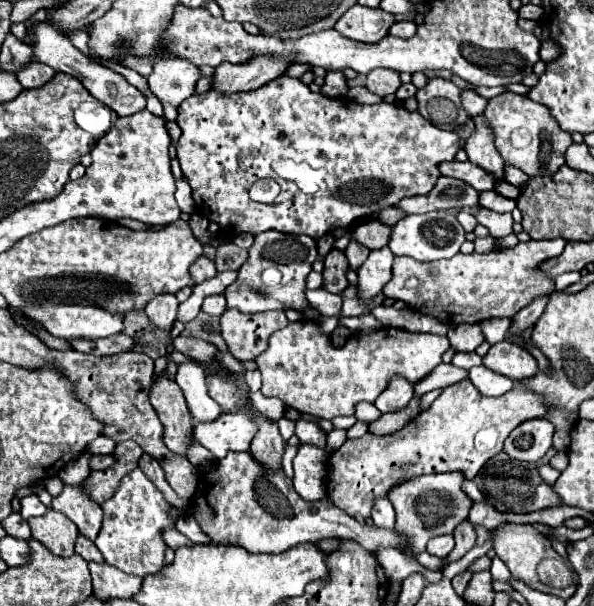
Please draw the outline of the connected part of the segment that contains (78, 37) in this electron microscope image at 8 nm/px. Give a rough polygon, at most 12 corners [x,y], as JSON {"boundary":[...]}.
{"boundary":[[83,30],[67,33],[72,44],[92,58],[89,35]]}

